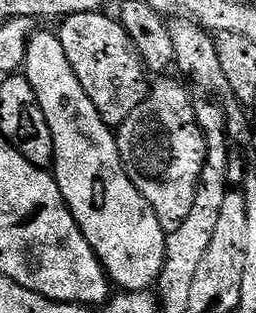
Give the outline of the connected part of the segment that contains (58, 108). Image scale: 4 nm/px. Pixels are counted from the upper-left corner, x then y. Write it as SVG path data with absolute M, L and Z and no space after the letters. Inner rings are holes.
M38 31L30 37L23 76L31 83L31 91L45 116L45 127L55 154L58 187L66 201L73 201L71 211L75 211L85 225L85 233L93 237L93 245L105 253L105 261L109 261L107 269L113 269L109 281L117 277L113 285L125 281L125 286L133 285L130 293L140 293L137 285L145 287L145 281L149 281L153 273L160 277L162 272L157 265L162 268L167 265L167 232L131 179L125 181L127 174L121 177L125 168L117 169L121 157L114 130L105 125L103 118L97 121L99 117L93 117L96 105L80 85L56 32ZM141 269L145 269L145 273L141 273Z

